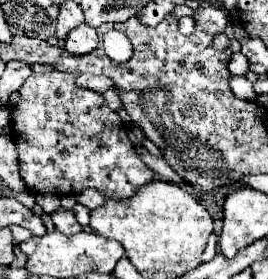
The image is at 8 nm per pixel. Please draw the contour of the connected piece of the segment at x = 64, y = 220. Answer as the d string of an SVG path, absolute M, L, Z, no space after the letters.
M60 209L60 211L52 213L52 221L54 221L56 229L64 235L74 235L74 233L82 231L82 225L76 221L74 213L68 209Z

